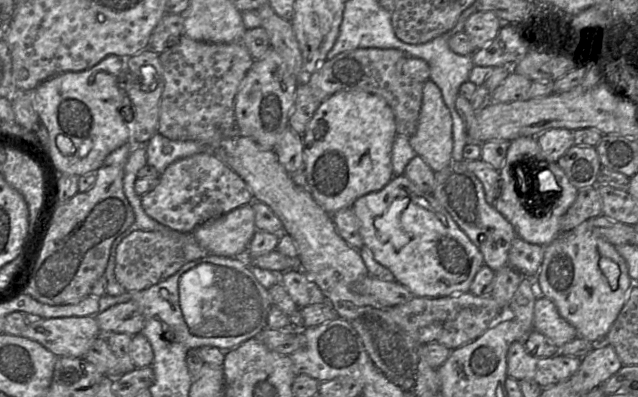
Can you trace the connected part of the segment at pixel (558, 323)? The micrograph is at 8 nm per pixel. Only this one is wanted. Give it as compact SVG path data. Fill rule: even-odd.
M543 295L534 304L533 329L558 348L578 336L576 329L559 314L554 302Z

